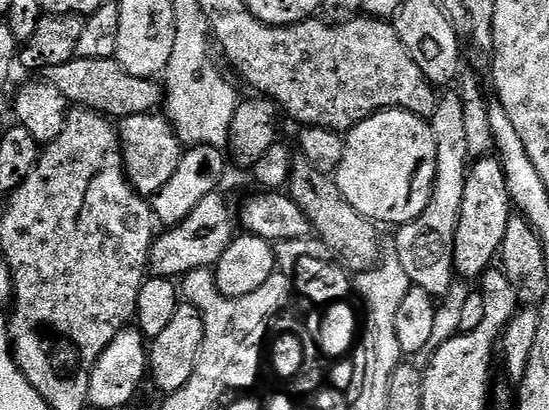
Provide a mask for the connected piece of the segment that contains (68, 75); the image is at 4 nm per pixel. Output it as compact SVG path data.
M72 58L67 64L48 67L47 80L74 107L96 110L113 120L120 120L127 116L154 113L163 102L163 86L160 81L152 78L131 76L131 72L124 70L114 59L87 60L86 58Z

